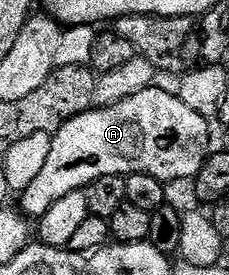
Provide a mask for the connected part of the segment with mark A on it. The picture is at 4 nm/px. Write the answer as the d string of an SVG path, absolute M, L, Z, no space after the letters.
M150 88L143 92L135 92L135 96L127 96L119 104L88 110L67 120L67 124L58 128L53 135L51 152L43 164L43 169L39 171L39 176L35 176L35 180L31 180L31 184L27 184L27 188L20 191L20 213L26 219L39 220L55 200L63 200L63 196L71 192L84 190L95 180L99 180L99 176L146 174L155 176L160 182L166 184L177 182L180 178L186 180L196 178L211 150L210 123L203 116L199 116L199 112L191 112L191 108L187 108L187 104L183 104L183 100L179 100L172 89L157 89Z

